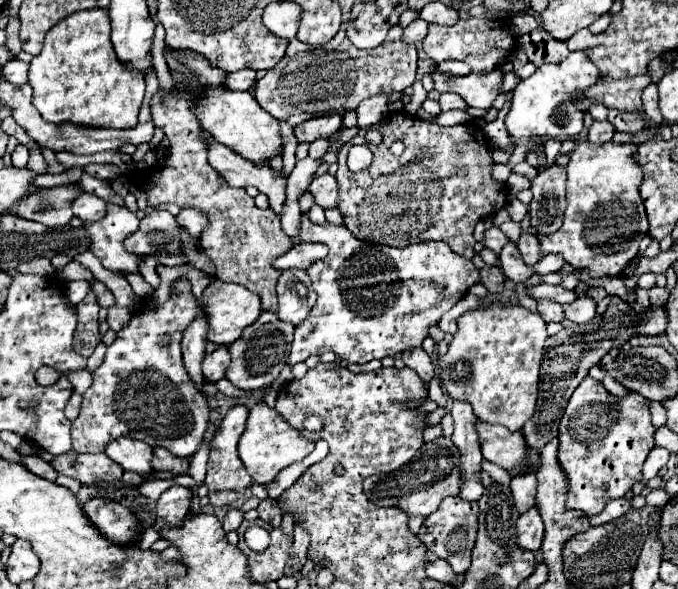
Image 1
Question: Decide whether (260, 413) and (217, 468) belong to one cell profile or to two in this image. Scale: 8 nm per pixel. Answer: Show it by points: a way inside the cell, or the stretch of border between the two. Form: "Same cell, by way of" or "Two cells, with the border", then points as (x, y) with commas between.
Two cells, with the border (249, 408), (246, 428), (238, 441), (237, 450), (241, 462), (244, 464), (249, 476), (252, 477), (253, 482)

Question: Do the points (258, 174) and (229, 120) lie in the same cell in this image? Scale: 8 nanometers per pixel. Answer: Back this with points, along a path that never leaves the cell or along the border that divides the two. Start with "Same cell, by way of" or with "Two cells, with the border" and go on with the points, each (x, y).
Two cells, with the border (205, 132), (210, 133), (218, 143), (229, 147), (232, 151), (236, 151), (236, 153), (240, 153), (243, 158), (257, 164), (269, 161)

